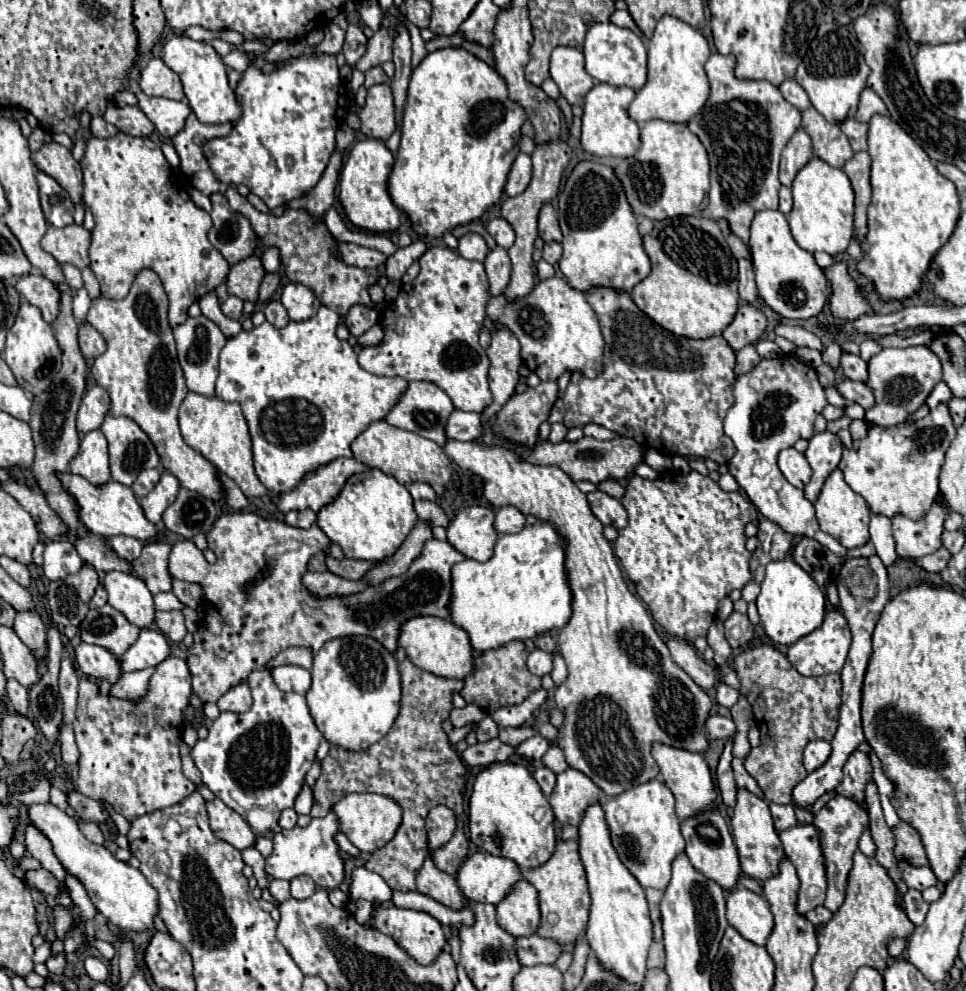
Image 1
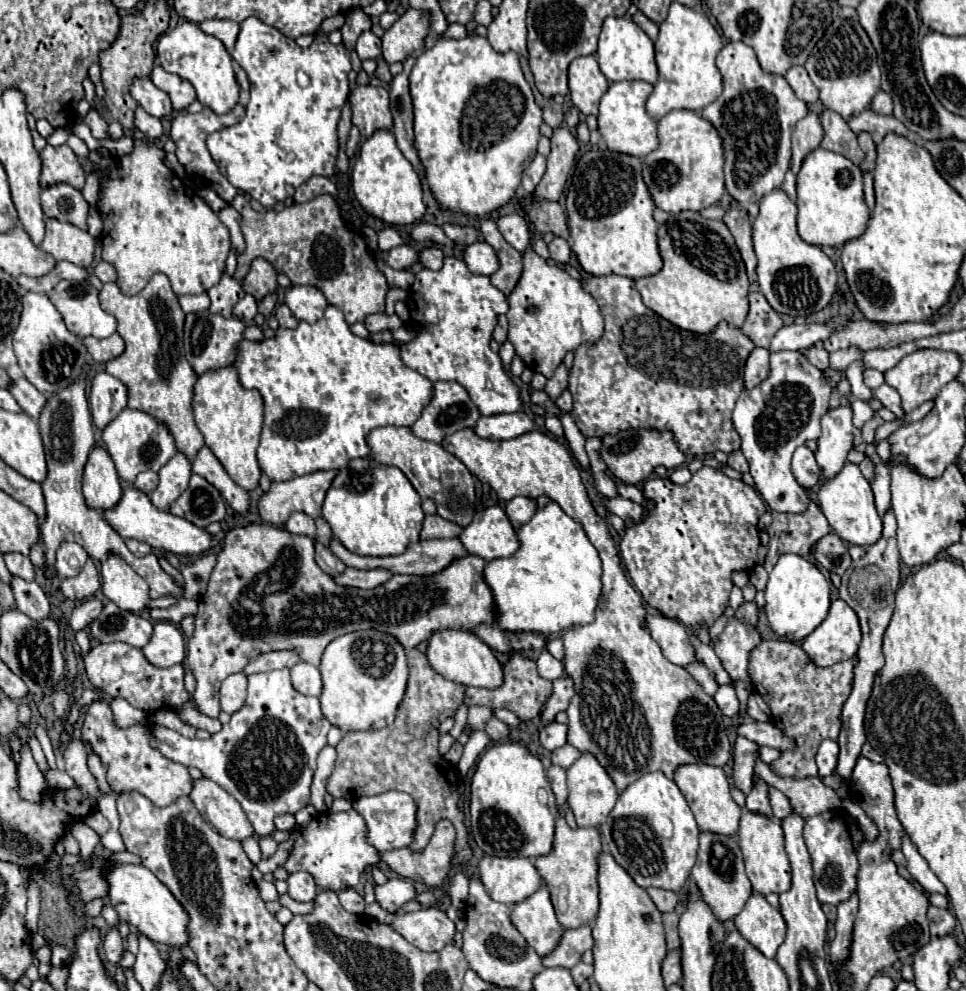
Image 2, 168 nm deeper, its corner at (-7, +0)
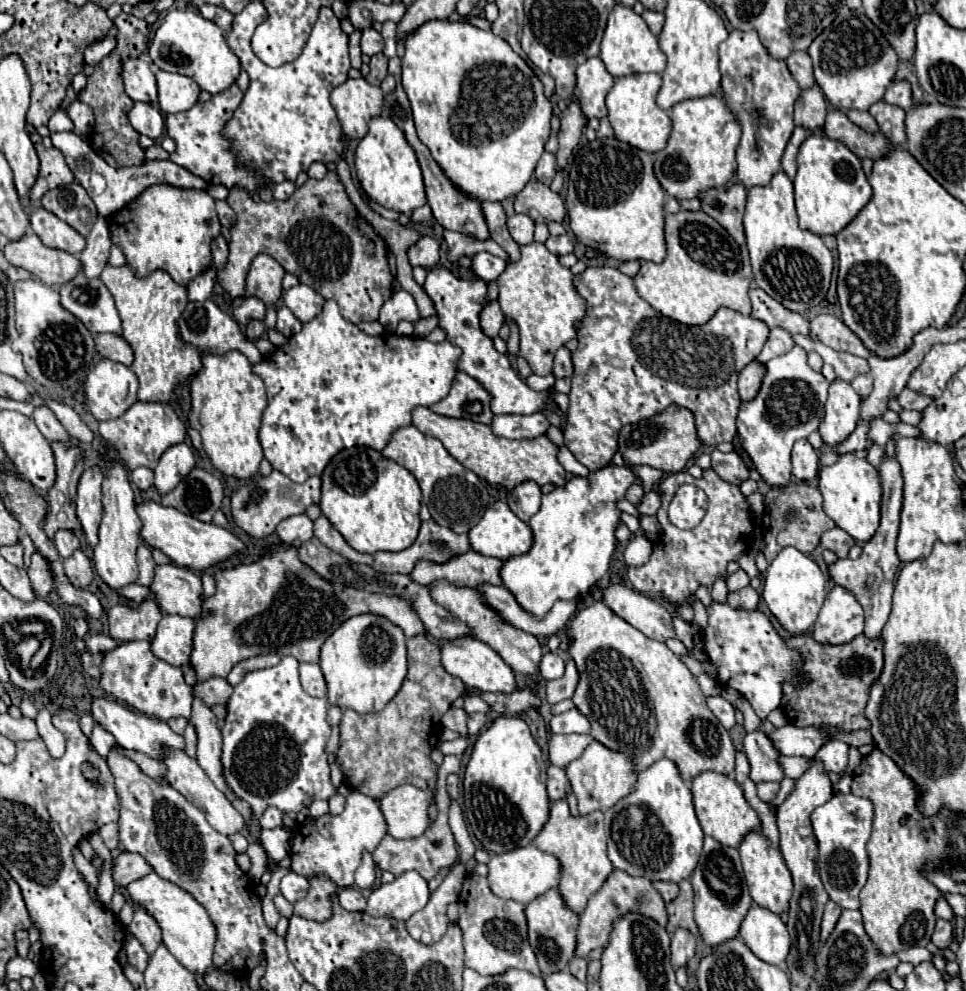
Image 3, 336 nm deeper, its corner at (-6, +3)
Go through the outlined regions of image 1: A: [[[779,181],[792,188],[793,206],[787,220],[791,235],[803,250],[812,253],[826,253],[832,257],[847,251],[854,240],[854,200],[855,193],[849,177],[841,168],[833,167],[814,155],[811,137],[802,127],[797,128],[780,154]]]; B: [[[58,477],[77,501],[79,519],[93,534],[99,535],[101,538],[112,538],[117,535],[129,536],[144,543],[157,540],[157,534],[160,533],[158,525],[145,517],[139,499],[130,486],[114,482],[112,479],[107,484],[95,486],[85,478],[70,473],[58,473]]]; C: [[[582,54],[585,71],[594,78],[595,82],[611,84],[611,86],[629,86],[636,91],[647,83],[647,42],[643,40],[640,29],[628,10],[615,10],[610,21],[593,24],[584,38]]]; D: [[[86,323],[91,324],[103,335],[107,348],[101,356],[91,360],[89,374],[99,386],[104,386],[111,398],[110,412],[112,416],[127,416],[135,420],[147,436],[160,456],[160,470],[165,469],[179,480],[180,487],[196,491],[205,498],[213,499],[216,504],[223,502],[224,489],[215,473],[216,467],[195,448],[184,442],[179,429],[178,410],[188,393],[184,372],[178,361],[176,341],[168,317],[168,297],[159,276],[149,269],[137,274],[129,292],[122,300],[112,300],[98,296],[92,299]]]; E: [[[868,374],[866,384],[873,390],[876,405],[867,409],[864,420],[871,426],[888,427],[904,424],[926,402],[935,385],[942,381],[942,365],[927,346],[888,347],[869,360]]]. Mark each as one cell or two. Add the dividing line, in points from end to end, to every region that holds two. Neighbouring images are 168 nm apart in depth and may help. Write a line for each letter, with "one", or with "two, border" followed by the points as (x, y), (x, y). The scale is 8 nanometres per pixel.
A: two, border (813, 154), (796, 172), (791, 186)
B: one
C: two, border (609, 21), (619, 26), (628, 27), (639, 34)
D: one
E: one

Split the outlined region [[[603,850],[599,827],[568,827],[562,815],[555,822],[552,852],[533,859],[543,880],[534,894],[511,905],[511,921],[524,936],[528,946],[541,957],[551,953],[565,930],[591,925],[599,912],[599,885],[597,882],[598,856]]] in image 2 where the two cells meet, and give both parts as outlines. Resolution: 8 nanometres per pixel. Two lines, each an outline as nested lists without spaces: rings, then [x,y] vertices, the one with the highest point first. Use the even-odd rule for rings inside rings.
[[[562,815],[555,822],[555,837],[552,852],[533,859],[543,885],[550,893],[556,918],[564,930],[591,925],[599,912],[599,885],[597,882],[598,856],[603,850],[599,827],[568,827]]]
[[[546,885],[522,902],[511,905],[511,921],[528,946],[541,957],[555,949],[565,931],[556,918]]]

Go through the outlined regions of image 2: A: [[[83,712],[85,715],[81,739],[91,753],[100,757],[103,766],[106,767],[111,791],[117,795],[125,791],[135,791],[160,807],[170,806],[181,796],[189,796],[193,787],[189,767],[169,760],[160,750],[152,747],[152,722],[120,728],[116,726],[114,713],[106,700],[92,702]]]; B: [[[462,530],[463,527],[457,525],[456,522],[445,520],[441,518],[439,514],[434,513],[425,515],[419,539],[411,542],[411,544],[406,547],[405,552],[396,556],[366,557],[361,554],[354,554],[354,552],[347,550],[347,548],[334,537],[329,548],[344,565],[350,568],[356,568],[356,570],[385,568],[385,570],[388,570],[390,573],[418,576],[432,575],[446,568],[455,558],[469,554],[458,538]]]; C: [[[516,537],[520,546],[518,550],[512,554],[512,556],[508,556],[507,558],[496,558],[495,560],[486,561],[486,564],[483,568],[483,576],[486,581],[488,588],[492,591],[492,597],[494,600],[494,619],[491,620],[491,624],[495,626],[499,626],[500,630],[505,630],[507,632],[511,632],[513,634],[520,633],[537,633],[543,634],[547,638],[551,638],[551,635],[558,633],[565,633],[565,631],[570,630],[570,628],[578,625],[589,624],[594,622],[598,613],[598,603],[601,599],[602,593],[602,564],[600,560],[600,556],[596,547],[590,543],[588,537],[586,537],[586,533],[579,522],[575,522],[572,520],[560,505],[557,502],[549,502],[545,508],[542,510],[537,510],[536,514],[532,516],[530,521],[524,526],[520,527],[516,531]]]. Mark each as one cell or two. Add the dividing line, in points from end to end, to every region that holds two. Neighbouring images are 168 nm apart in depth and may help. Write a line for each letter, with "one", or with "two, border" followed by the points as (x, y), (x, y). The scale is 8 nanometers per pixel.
A: one
B: two, border (457, 537), (438, 538), (419, 539)
C: one

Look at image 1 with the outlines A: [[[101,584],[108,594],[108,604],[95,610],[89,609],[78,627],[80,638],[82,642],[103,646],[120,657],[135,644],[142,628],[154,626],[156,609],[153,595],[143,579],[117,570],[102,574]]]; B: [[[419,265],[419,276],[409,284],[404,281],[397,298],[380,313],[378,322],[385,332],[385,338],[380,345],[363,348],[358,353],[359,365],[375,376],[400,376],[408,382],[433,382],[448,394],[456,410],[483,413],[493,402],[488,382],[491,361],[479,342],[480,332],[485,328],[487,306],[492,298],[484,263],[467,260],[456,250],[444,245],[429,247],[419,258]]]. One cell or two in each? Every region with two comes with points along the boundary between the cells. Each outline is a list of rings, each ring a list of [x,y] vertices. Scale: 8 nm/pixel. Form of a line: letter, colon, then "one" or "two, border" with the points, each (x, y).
A: two, border (108, 603), (125, 617), (141, 629)
B: one

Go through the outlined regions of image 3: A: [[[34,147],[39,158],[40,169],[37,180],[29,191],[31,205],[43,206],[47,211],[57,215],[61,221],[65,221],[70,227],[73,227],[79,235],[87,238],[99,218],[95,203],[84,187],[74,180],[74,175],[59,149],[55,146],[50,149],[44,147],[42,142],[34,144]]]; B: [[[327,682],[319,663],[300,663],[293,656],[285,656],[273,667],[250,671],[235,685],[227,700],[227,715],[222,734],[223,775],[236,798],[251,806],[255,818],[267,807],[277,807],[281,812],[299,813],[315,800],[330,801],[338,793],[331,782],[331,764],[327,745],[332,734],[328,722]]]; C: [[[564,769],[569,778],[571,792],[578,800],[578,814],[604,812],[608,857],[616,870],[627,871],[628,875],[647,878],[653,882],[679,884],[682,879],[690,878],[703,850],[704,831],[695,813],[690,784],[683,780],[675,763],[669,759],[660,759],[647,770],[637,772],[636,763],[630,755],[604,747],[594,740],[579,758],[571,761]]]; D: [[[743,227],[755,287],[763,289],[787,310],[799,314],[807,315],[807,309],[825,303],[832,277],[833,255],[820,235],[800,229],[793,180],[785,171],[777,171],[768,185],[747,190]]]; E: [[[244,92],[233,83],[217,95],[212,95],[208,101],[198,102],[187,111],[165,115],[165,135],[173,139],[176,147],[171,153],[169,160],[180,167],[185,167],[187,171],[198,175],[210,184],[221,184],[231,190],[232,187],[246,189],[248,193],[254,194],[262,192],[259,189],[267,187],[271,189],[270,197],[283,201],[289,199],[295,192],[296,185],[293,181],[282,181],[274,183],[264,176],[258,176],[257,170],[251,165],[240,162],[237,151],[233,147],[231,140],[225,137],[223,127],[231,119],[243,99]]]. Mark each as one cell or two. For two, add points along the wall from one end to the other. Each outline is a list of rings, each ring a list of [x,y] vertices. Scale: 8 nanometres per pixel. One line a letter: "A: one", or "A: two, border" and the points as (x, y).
A: two, border (73, 179), (66, 184), (50, 188), (39, 199), (39, 204)
B: two, border (300, 663), (297, 667), (302, 688), (313, 696), (326, 697)
C: two, border (638, 772), (634, 788), (631, 792), (620, 798), (604, 812)
D: one
E: one

